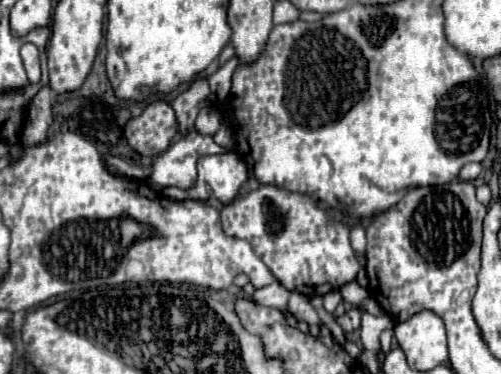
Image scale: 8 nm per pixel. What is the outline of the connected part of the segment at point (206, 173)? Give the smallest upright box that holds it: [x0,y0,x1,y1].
[163,154,249,202]

